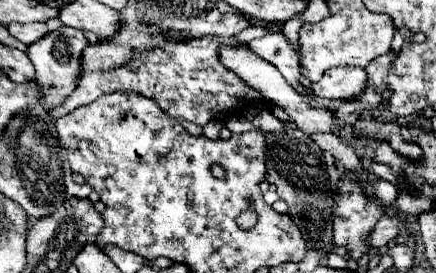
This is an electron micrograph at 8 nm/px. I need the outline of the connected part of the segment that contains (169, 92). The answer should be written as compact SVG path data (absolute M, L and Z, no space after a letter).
M201 38L201 40L191 40L185 44L165 44L165 48L153 48L151 52L143 52L133 56L127 64L113 68L111 72L85 72L77 90L59 106L53 108L49 114L59 118L69 112L73 112L79 106L85 106L93 100L97 100L101 94L111 94L111 92L135 92L135 94L145 94L149 98L155 98L157 104L171 116L171 118L185 118L195 124L207 124L209 120L219 120L225 122L227 118L239 114L249 102L243 98L243 94L251 88L239 80L231 70L227 70L219 62L219 44L233 44L237 42L233 38Z

